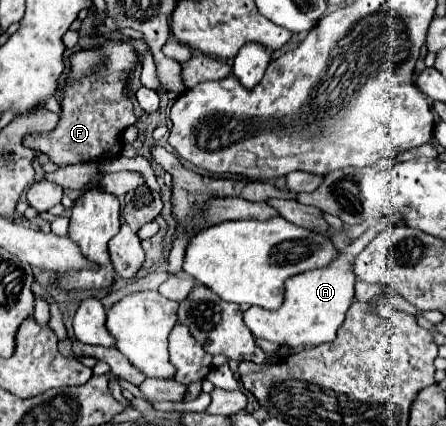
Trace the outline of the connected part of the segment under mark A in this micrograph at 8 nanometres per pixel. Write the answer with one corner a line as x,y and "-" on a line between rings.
394,214
391,217
381,219
379,227
375,231
365,231
359,239
355,239
351,245
343,247
339,251
339,257
331,261
331,265
315,271
307,271
295,277
289,277
285,281
285,299
283,305
277,311
267,311
261,307
251,307
245,311
245,325
251,329
251,333
259,339
273,341
277,345
289,345
289,347
315,347
321,343
331,343
337,335
337,329
341,327
347,309
353,303
355,293
355,257
363,251
363,247
375,237
377,231
385,229
387,225
393,225
401,221
401,215

